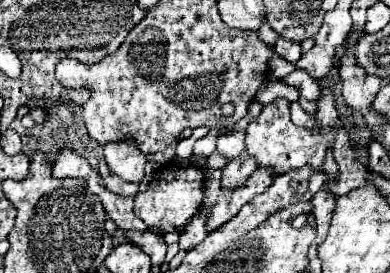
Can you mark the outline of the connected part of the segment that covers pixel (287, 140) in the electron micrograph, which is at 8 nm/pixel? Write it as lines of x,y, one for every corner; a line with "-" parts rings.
330,89
322,91
322,99
318,103
318,111
314,113
314,121
320,125
320,129
304,129
296,127
290,121
288,113
288,101
278,99
268,105
264,105
262,113
250,121
246,129
246,151
256,159
258,167
272,169
272,173
280,175
286,173
288,169
300,169
300,167
312,167
318,169
322,167
326,153
332,151
334,141
338,131
334,129
334,123
338,121
338,111
334,107
334,97

